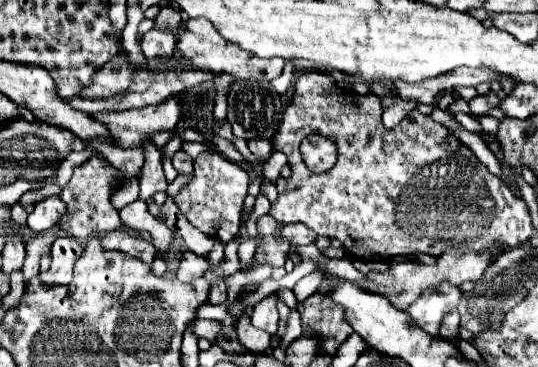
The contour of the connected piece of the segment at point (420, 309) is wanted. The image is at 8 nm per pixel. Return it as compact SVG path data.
M442 281L438 289L434 289L428 295L422 295L414 305L410 305L408 313L414 321L418 321L418 325L422 325L422 329L438 335L438 327L444 315L452 313L458 307L460 299L462 299L462 291L450 285L448 281Z

